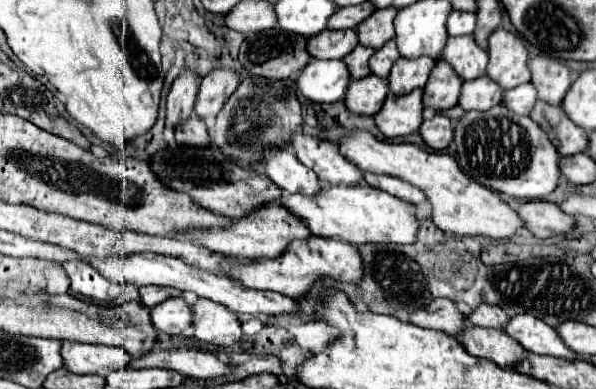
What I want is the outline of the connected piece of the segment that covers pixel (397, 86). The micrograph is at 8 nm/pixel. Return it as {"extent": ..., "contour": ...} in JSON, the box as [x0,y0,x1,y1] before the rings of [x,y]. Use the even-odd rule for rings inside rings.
{"extent":[388,56,436,94],"contour":[[[430,56],[396,60],[394,68],[388,76],[388,82],[390,82],[390,88],[392,88],[390,92],[406,94],[406,92],[412,92],[414,88],[424,88],[434,64],[436,62],[430,60]]]}

